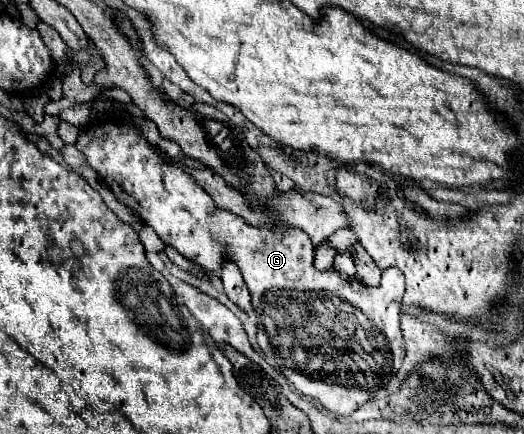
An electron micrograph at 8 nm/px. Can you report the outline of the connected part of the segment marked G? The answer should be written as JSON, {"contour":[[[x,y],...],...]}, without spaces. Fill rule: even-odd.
{"contour":[[[105,121],[81,127],[77,141],[73,143],[85,157],[85,165],[97,171],[97,175],[105,181],[105,185],[113,191],[117,201],[133,209],[155,233],[161,237],[165,245],[175,247],[183,257],[193,259],[201,267],[217,273],[221,267],[221,257],[229,257],[235,261],[243,273],[245,285],[251,293],[253,311],[257,317],[257,343],[263,349],[265,357],[281,367],[283,375],[301,395],[309,395],[321,401],[329,411],[337,415],[351,415],[365,401],[373,399],[377,389],[383,385],[387,377],[391,377],[403,363],[405,345],[401,337],[401,297],[405,291],[403,273],[391,267],[383,271],[379,287],[367,287],[355,279],[341,277],[335,269],[317,271],[313,267],[315,247],[307,233],[301,229],[273,231],[273,229],[257,229],[247,225],[241,217],[235,217],[229,211],[215,207],[213,199],[201,189],[201,185],[181,167],[167,163],[165,151],[152,145],[131,125]]]}

